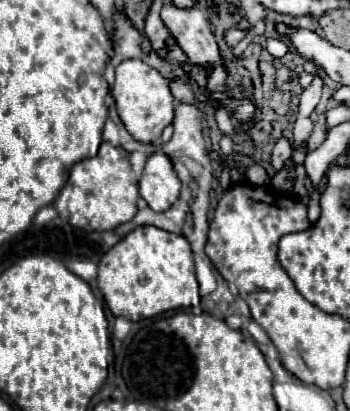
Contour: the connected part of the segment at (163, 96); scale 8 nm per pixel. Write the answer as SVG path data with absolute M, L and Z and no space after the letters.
M126 60L116 66L116 82L112 86L112 94L116 98L116 110L126 130L134 136L134 140L142 144L156 142L164 128L174 120L176 100L170 90L170 82L152 66L142 60Z

